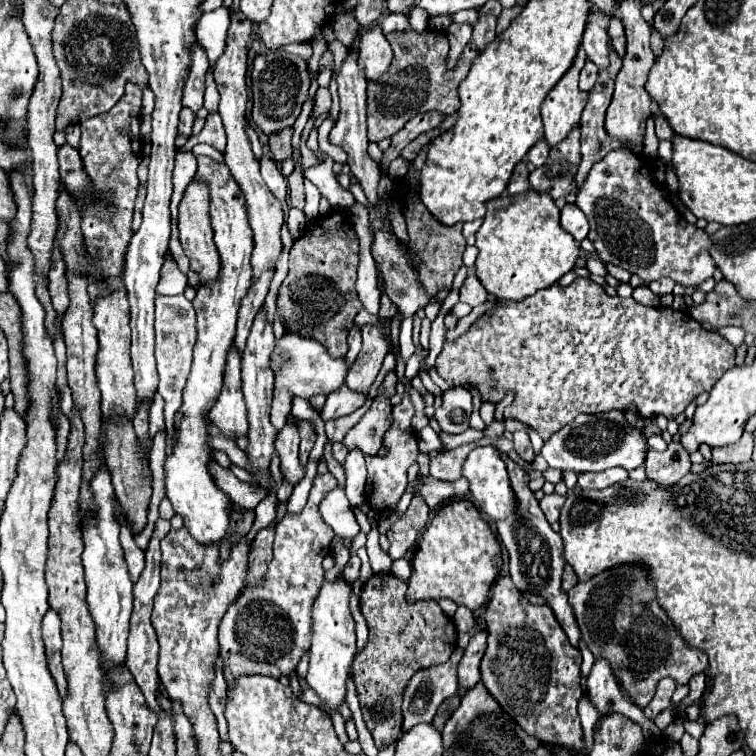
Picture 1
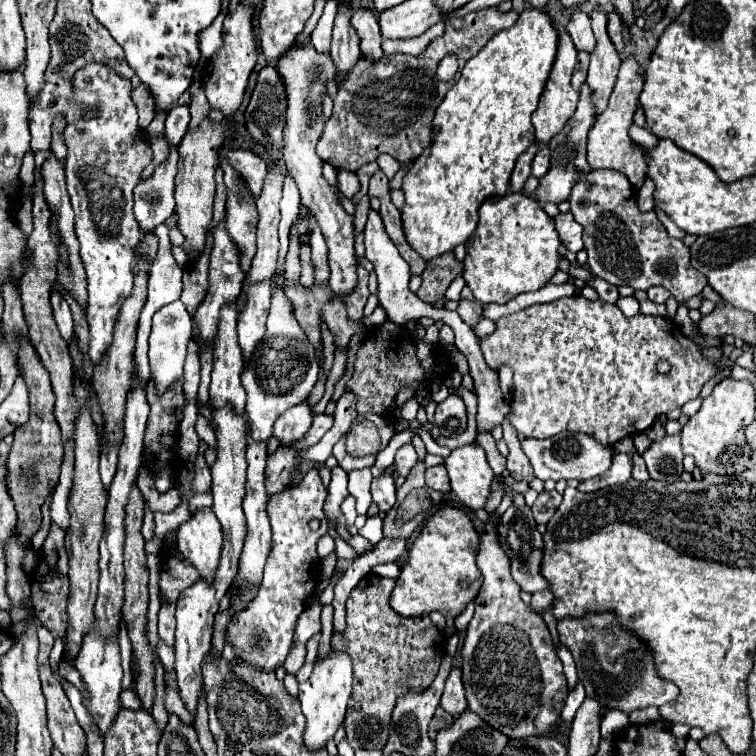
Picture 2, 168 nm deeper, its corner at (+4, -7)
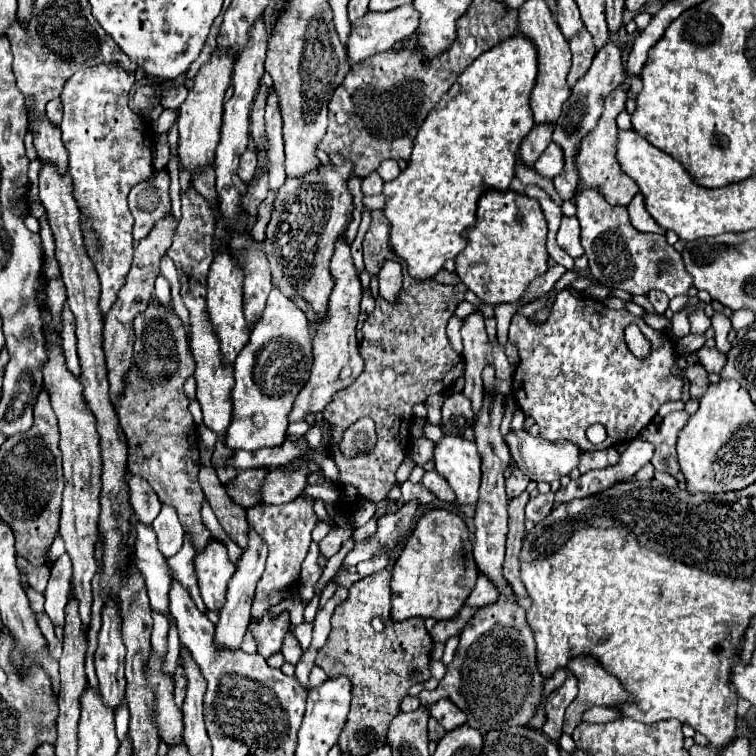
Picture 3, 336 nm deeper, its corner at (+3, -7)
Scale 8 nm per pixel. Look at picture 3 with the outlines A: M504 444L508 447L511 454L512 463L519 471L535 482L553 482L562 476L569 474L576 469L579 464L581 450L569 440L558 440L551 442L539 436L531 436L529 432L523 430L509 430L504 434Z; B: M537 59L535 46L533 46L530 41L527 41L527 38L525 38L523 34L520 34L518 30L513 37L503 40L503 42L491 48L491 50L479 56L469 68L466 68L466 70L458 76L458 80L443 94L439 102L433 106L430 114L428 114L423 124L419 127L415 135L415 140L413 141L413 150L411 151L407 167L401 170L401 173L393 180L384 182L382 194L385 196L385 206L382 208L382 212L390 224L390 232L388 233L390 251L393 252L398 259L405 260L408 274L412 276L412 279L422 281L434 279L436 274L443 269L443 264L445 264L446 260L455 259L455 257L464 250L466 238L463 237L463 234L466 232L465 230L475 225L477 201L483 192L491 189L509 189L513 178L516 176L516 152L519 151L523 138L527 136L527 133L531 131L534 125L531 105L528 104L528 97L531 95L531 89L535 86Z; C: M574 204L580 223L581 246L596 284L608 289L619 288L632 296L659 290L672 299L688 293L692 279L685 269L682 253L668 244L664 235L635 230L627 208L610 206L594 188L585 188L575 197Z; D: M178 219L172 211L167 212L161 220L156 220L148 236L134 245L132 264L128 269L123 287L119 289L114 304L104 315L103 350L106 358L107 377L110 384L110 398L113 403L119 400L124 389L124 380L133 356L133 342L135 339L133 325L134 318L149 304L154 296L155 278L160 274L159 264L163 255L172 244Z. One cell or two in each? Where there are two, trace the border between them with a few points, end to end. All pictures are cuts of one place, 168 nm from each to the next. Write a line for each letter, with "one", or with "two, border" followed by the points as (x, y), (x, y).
A: one
B: one
C: one
D: one

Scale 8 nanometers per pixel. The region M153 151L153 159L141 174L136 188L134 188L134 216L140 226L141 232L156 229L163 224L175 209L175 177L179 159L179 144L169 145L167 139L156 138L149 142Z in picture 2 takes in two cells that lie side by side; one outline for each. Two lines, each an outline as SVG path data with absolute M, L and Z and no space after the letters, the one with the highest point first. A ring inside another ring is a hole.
M156 138L150 141L149 144L150 149L153 151L153 159L151 160L150 165L142 172L140 177L141 181L148 180L152 176L152 173L154 173L154 170L168 159L168 154L170 152L170 145L168 144L167 139Z
M179 144L170 145L168 159L160 164L145 181L134 188L134 216L141 232L156 229L175 209L175 177Z

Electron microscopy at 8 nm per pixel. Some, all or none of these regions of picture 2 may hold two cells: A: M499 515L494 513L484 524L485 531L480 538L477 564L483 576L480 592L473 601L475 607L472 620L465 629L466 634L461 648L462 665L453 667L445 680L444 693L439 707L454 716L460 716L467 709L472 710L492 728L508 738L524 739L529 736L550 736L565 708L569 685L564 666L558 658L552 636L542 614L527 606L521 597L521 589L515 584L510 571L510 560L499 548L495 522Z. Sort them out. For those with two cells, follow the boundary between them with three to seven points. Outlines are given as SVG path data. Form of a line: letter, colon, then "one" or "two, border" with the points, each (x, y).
A: two, border (461, 667), (463, 688), (468, 708)

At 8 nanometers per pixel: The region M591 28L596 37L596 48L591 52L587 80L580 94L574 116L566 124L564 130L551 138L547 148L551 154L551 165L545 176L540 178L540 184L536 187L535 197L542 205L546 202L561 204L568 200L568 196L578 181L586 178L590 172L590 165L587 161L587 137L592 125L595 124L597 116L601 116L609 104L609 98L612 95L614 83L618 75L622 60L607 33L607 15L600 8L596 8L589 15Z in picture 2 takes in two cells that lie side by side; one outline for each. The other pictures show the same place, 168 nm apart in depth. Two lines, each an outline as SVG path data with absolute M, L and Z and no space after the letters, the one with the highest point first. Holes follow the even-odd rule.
M596 8L589 17L597 43L594 52L589 54L589 69L585 84L589 88L591 104L597 118L609 104L622 60L608 36L607 15L600 8Z
M587 84L582 85L580 99L577 104L574 116L566 124L564 130L551 138L547 148L551 154L551 165L545 176L540 178L540 184L536 187L535 197L542 205L546 202L561 204L568 200L568 196L578 181L586 178L590 172L590 165L587 161L587 137L592 125L595 124L595 110L591 104L590 91Z

